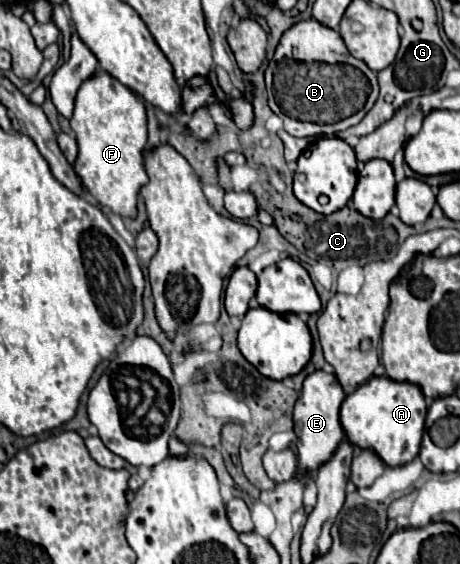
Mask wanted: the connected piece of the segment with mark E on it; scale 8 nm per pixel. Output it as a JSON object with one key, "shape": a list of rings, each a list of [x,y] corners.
{"shape":[[[314,370],[304,378],[302,392],[294,408],[294,432],[298,436],[298,468],[302,472],[314,472],[314,468],[318,468],[322,460],[328,460],[330,452],[334,452],[334,448],[338,448],[338,444],[346,438],[340,424],[340,404],[344,396],[346,394],[336,374]]]}

